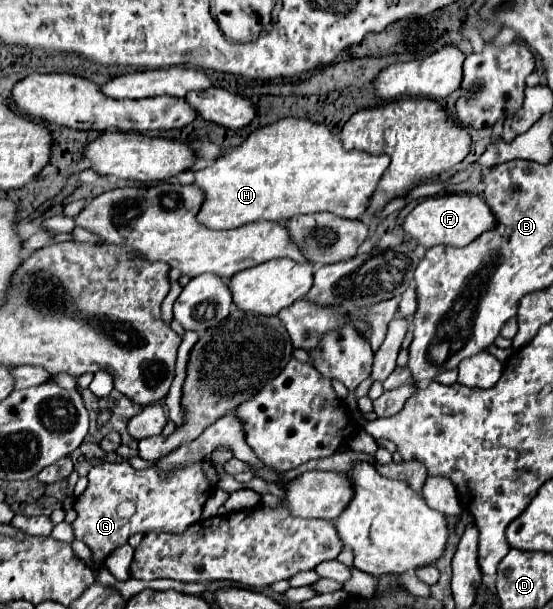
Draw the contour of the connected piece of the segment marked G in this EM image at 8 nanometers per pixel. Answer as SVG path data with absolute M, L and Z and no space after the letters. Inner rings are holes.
M126 460L96 464L88 472L88 488L74 504L78 518L72 522L72 528L76 540L82 540L94 552L94 562L104 562L112 550L126 544L136 532L182 532L200 520L212 488L202 472L202 462L178 468L164 478L158 472L156 466L134 470Z

